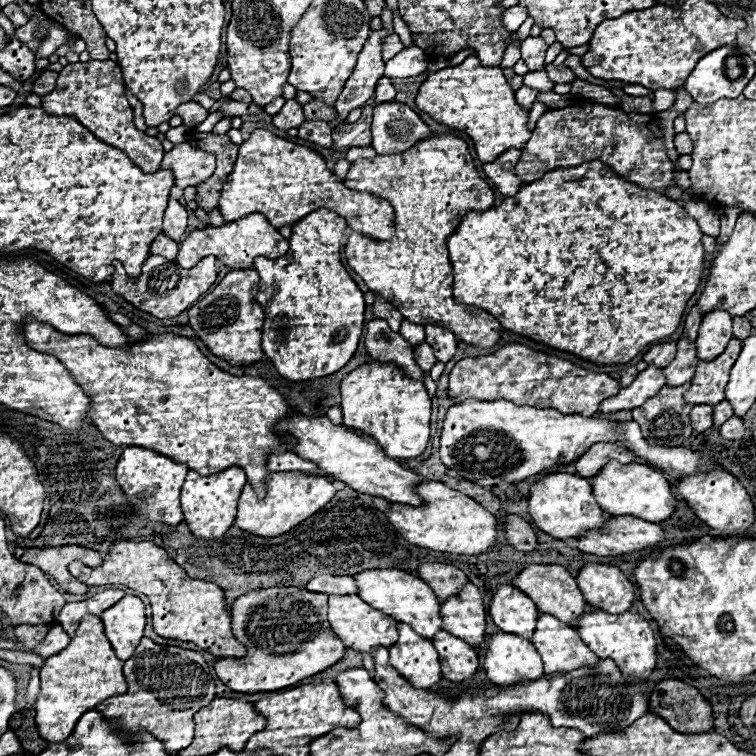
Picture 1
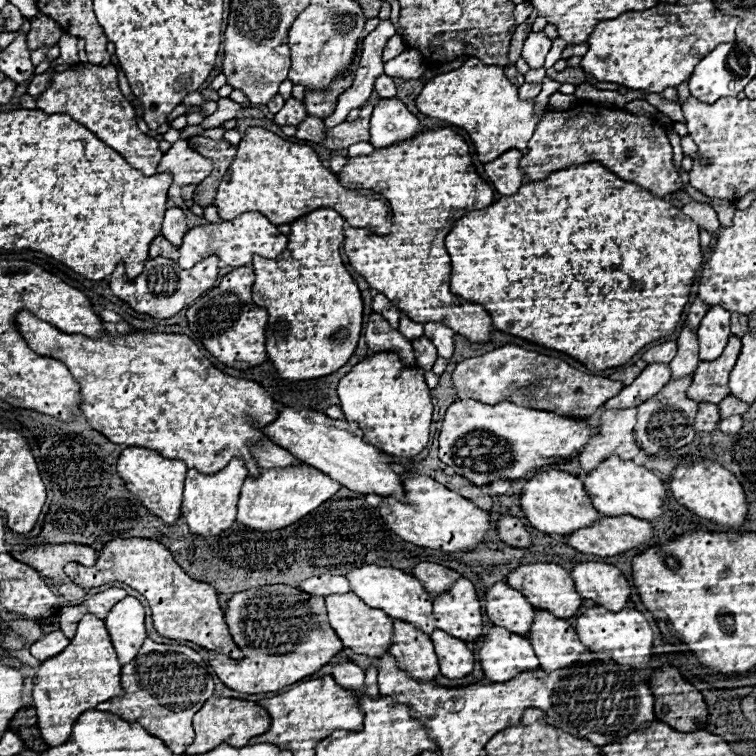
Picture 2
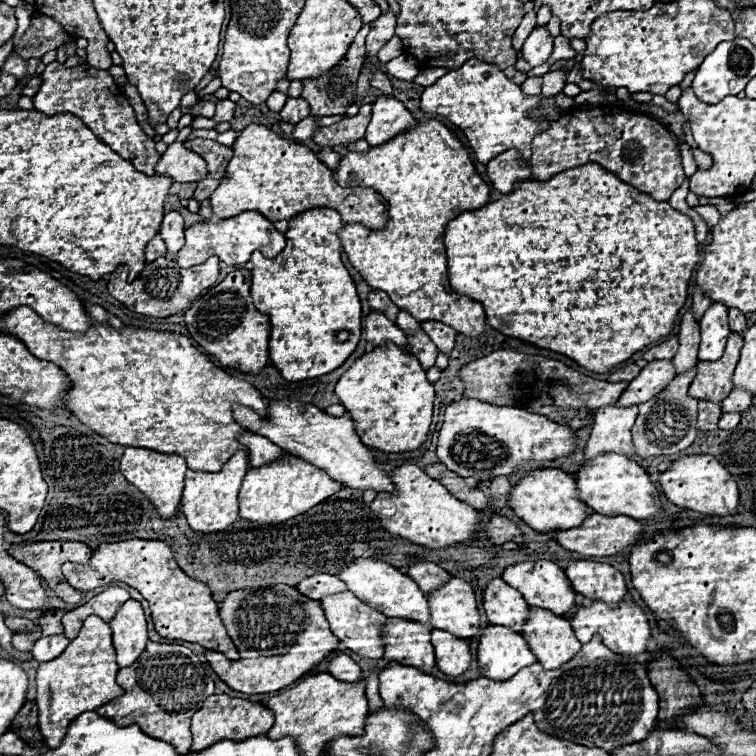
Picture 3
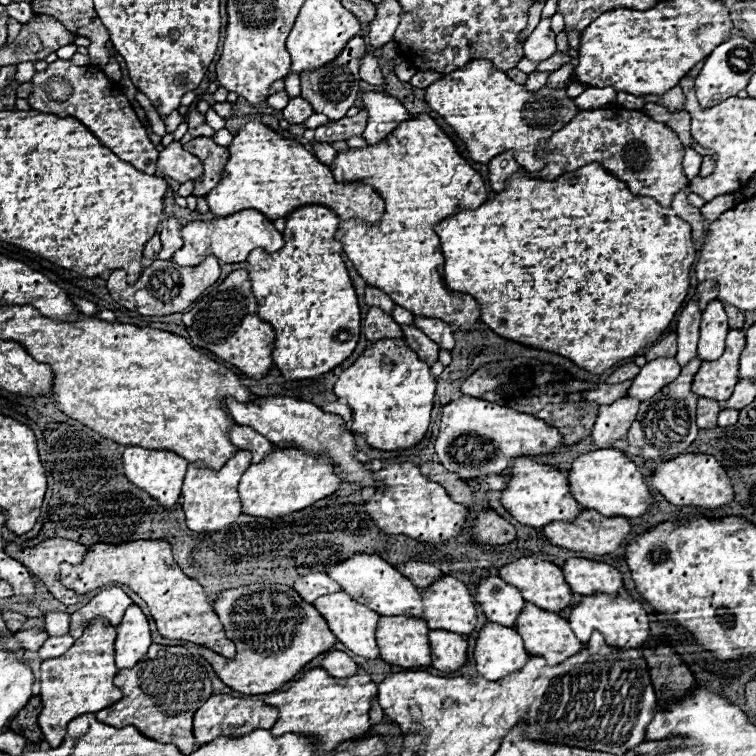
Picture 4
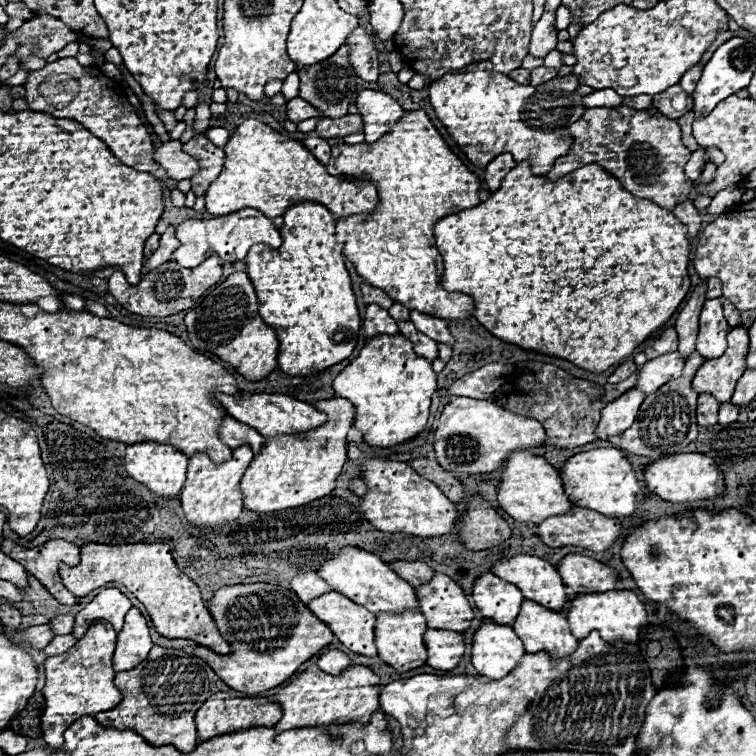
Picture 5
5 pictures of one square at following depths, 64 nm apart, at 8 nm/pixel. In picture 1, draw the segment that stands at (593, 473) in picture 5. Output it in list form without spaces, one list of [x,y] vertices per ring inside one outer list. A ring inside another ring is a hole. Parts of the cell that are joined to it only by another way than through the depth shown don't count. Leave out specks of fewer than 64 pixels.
[[[612,460],[610,464],[606,464],[606,468],[602,468],[602,472],[598,472],[598,476],[594,476],[594,480],[588,482],[592,486],[598,506],[606,510],[610,516],[630,514],[658,524],[666,520],[676,508],[676,498],[672,496],[670,482],[664,478],[662,472],[644,464],[634,464],[634,462],[618,464],[616,460]]]

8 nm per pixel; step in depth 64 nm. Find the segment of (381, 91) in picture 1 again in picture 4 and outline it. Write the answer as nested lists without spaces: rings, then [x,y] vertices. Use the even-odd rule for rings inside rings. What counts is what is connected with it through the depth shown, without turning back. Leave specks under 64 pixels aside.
[[[366,50],[364,56],[360,58],[360,78],[368,84],[376,84],[376,86],[382,86],[384,78],[382,78],[382,72],[378,68],[378,58],[374,56],[372,50]]]

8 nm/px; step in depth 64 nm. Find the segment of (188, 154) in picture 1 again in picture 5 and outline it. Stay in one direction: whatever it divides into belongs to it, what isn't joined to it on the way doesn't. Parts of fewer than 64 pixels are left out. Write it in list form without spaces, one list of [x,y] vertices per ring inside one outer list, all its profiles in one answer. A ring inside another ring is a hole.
[[[170,140],[154,148],[154,160],[174,180],[186,180],[198,172],[198,162],[192,156],[188,156],[186,152],[182,152],[180,140]]]

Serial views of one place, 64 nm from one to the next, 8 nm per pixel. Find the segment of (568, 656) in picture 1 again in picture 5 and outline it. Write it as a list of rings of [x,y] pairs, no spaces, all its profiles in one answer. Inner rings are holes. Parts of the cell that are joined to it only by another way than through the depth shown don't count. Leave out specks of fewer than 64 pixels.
[[[534,600],[522,602],[520,614],[512,628],[524,642],[528,654],[544,650],[550,656],[560,658],[578,648],[578,640],[570,634],[566,618],[560,612],[550,612],[550,608],[534,604]]]

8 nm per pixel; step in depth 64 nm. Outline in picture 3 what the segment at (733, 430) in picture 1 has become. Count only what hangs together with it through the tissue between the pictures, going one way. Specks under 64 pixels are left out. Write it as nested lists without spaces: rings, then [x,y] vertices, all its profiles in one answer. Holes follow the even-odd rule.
[[[730,412],[730,414],[722,414],[722,416],[720,416],[718,426],[720,426],[722,430],[734,430],[734,428],[738,426],[738,422],[740,422],[740,414]]]

